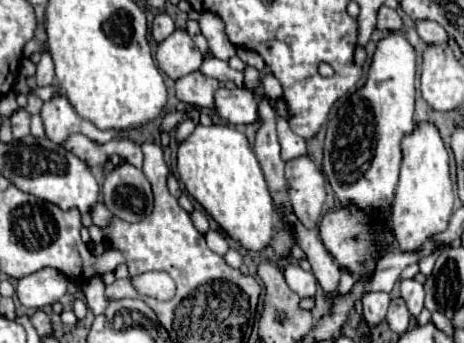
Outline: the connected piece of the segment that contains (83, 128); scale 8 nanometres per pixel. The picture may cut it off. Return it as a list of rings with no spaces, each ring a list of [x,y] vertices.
[[[55,93],[53,99],[43,103],[41,119],[45,123],[47,137],[55,143],[63,143],[73,133],[83,133],[97,143],[107,143],[117,135],[117,131],[101,131],[91,121],[79,117],[75,109],[69,105],[67,97],[59,93]]]

